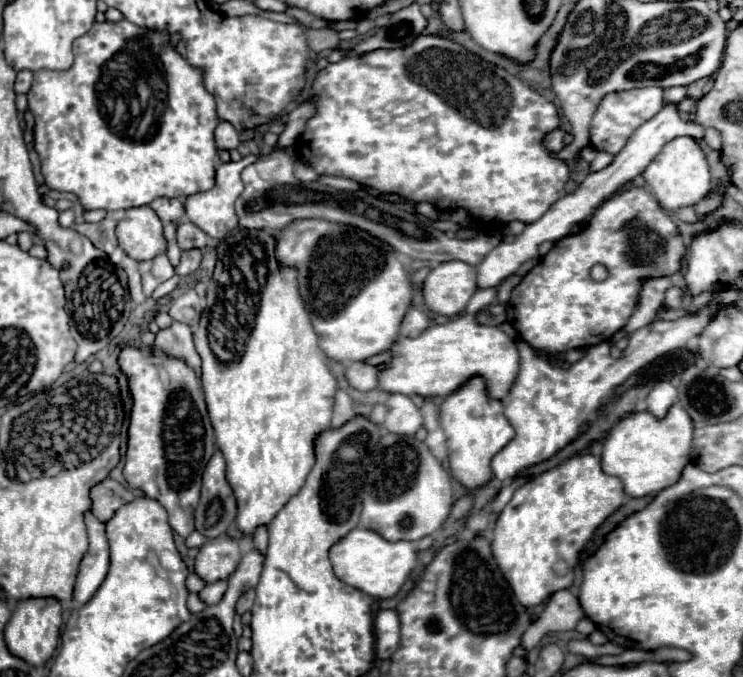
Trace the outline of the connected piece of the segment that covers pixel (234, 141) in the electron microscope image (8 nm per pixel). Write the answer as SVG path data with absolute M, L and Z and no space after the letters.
M220 122L216 126L216 146L218 150L234 150L240 144L238 132L234 130L234 126L230 126L230 122Z

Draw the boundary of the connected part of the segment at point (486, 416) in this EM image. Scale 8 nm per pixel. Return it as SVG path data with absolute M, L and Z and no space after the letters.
M482 376L468 378L458 390L448 394L440 404L440 426L448 438L450 472L466 488L476 488L492 478L492 456L514 438L514 428L504 416L502 400L490 398L486 380Z

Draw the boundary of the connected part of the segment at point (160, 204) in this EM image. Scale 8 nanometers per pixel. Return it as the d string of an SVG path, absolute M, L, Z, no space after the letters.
M156 198L156 200L150 202L150 208L164 222L178 222L178 220L186 218L182 200L176 200L176 198Z

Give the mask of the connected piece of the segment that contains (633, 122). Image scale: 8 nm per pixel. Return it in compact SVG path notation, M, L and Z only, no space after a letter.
M634 88L634 90L626 90L626 92L614 92L608 94L590 124L590 140L594 148L602 148L610 154L616 154L624 148L624 144L628 142L630 134L642 126L644 122L648 122L654 114L658 114L658 110L662 110L662 88Z

